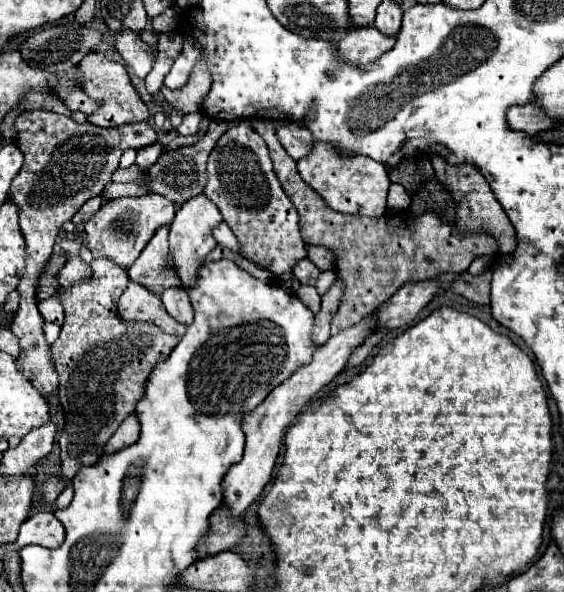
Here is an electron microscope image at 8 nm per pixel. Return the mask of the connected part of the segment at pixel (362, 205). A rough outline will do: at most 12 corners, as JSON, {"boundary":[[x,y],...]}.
{"boundary":[[318,141],[298,173],[338,213],[380,217],[382,163]]}

